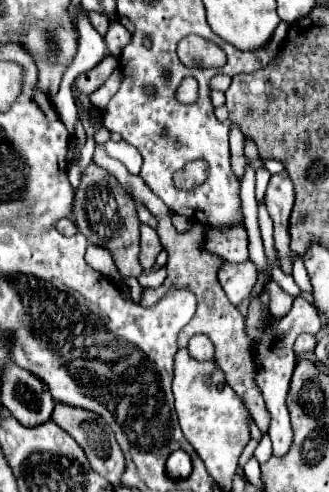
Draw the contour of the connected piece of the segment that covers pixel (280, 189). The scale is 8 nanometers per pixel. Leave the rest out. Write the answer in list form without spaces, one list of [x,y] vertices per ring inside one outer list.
[[[282,171],[278,175],[272,175],[268,189],[266,189],[266,207],[274,221],[274,249],[280,257],[280,267],[286,275],[292,273],[292,255],[290,239],[288,239],[288,219],[290,211],[294,207],[294,187],[288,179],[288,173]]]

